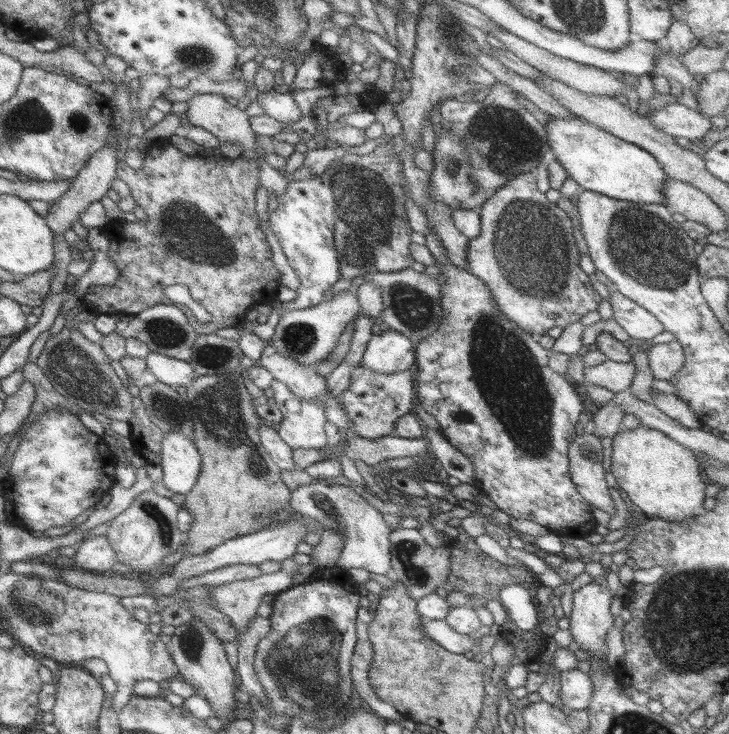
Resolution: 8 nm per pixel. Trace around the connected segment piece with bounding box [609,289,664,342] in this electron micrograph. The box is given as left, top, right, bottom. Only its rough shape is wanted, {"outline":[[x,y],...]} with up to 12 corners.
{"outline":[[612,289],[614,320],[631,339],[664,332],[648,310]]}

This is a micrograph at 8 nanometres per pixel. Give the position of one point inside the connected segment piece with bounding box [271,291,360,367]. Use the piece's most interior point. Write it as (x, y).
(308, 336)

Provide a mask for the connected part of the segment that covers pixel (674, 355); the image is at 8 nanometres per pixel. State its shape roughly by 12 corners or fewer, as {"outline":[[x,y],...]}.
{"outline":[[676,340],[652,345],[648,365],[656,380],[672,380],[686,354]]}

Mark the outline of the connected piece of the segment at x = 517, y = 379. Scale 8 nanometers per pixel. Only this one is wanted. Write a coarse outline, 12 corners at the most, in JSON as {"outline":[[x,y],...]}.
{"outline":[[454,264],[415,348],[416,406],[514,518],[586,538],[587,409]]}

